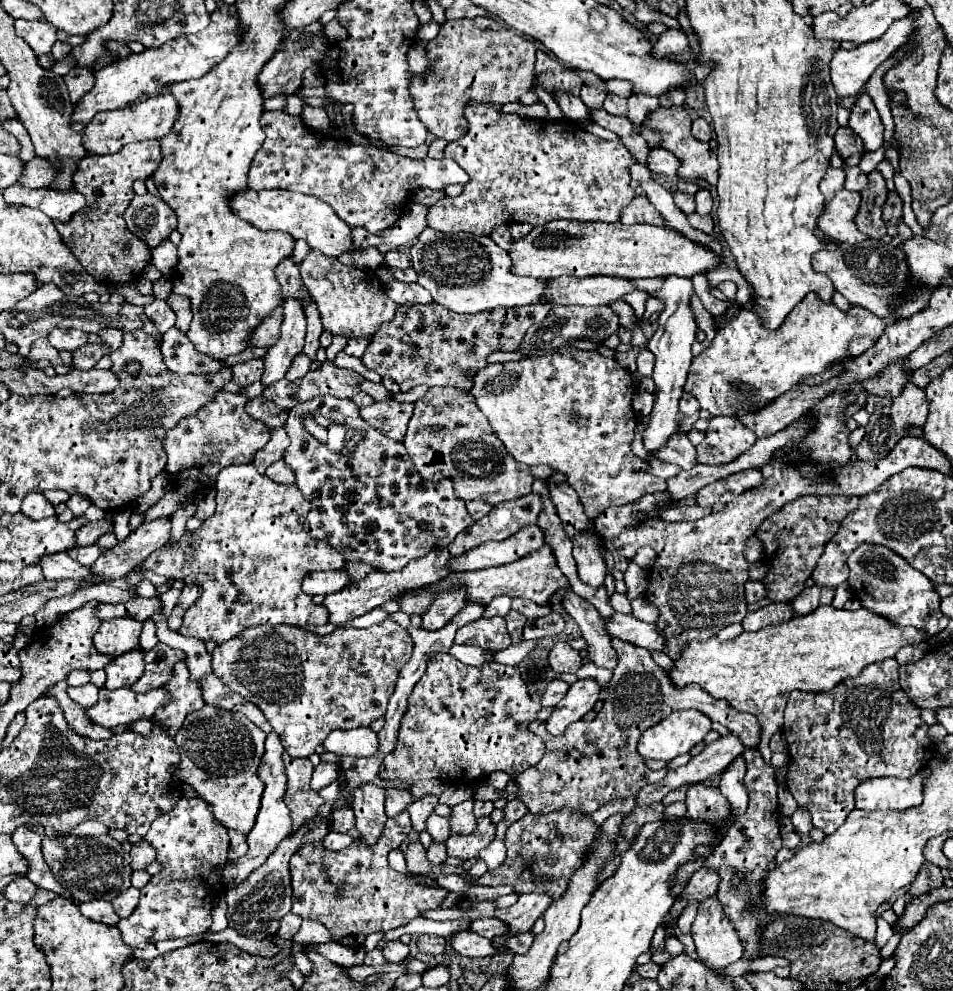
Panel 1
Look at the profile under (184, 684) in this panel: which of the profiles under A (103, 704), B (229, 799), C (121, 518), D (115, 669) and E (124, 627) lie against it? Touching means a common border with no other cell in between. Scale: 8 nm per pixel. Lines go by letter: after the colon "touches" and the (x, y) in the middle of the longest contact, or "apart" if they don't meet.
A: touches (164, 704)
B: touches (185, 719)
C: apart
D: apart
E: apart

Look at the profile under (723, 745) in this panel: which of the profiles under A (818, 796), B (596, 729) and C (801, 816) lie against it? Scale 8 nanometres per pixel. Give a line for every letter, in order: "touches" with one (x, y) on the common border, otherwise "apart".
A: apart
B: touches (651, 783)
C: apart

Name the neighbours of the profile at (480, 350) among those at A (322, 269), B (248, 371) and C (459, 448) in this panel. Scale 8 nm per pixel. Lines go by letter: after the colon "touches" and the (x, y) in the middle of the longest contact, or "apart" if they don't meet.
A: touches (384, 322)
B: apart
C: touches (450, 386)

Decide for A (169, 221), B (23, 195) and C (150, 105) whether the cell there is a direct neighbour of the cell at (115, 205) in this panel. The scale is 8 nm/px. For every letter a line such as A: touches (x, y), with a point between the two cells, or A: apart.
A: touches (130, 230)
B: touches (78, 210)
C: touches (122, 146)

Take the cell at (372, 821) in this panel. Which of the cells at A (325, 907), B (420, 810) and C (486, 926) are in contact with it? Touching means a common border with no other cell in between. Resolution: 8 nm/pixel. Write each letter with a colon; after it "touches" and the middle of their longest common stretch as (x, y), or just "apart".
A: touches (377, 837)
B: apart
C: apart

